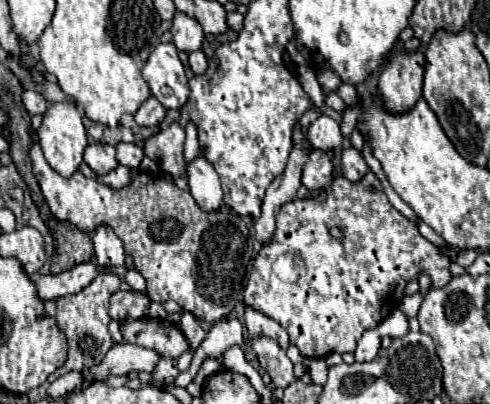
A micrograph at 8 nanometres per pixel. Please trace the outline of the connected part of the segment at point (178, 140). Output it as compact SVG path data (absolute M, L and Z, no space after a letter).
M174 122L146 140L144 154L174 178L186 176L184 138L184 128L178 122Z

